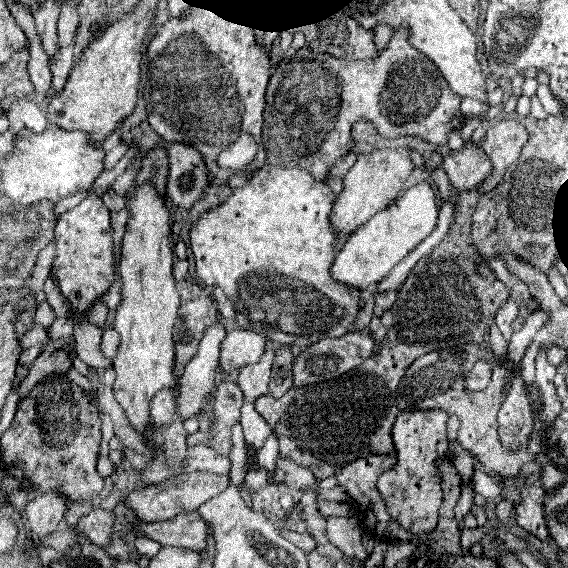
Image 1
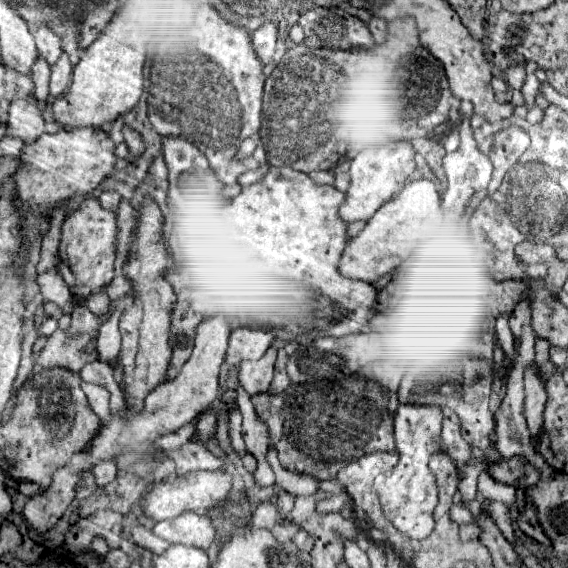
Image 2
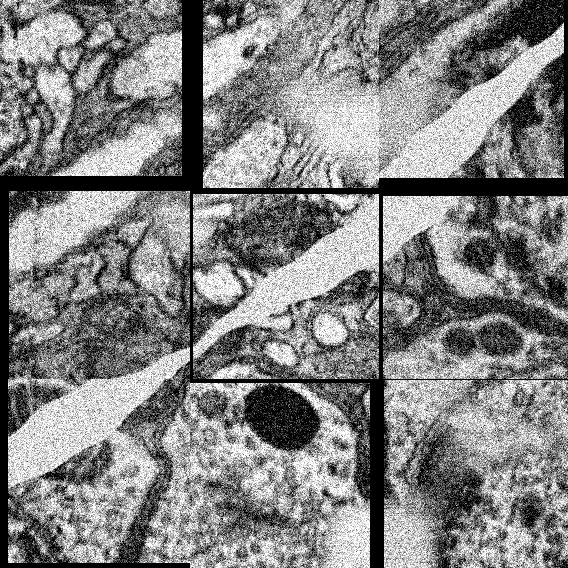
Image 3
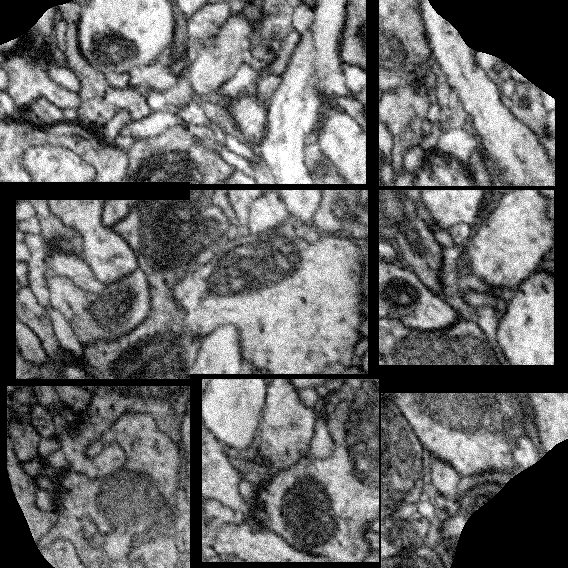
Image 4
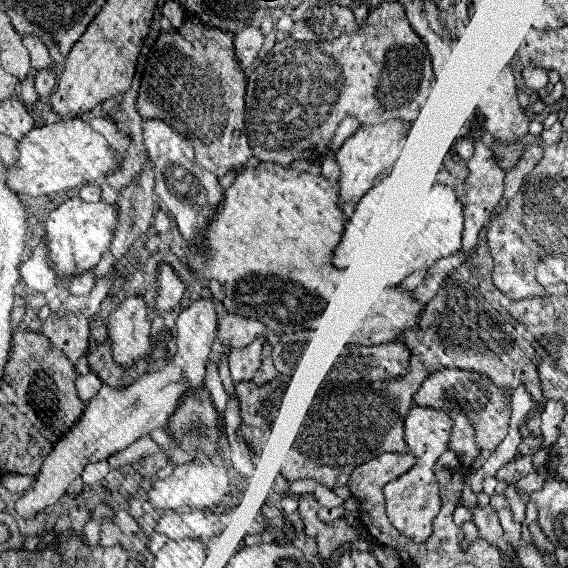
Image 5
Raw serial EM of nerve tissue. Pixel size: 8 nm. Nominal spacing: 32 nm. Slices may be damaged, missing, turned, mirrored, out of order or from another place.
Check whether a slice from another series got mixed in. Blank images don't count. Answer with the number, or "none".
3

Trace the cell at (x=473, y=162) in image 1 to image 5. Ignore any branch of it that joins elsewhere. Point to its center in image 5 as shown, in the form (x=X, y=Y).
(x=484, y=188)

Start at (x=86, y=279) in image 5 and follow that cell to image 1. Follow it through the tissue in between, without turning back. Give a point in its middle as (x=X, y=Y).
(x=98, y=313)

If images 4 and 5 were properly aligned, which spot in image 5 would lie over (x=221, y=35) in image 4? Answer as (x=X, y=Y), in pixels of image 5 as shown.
(x=174, y=505)

